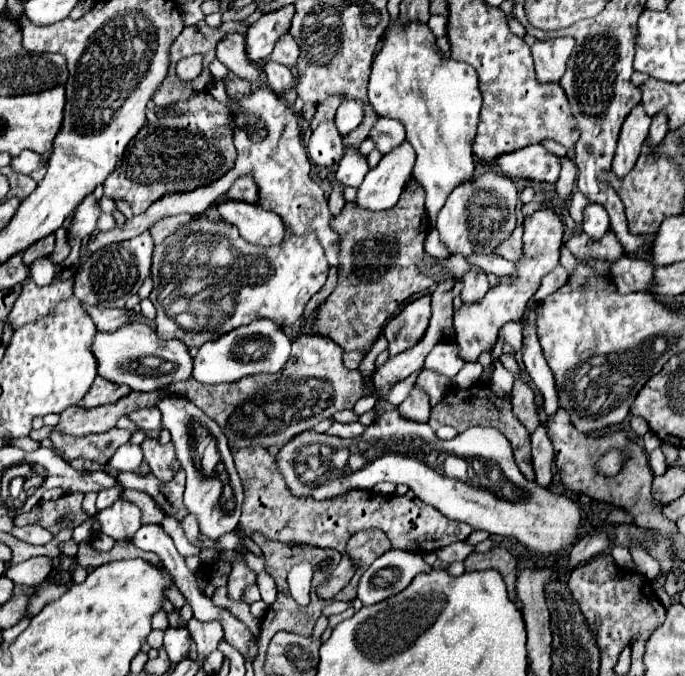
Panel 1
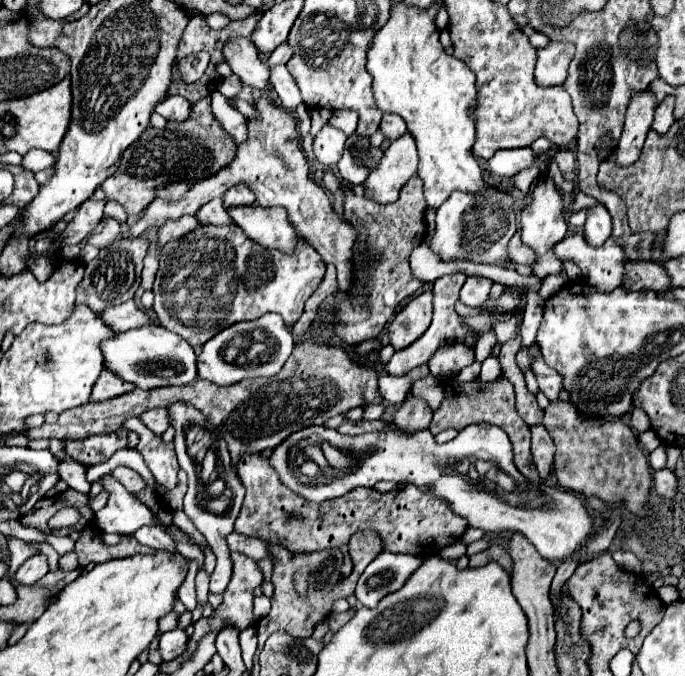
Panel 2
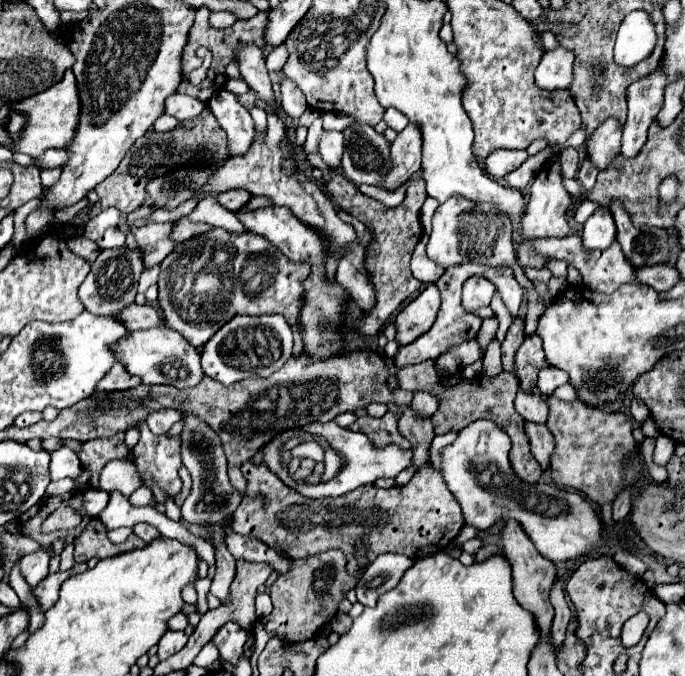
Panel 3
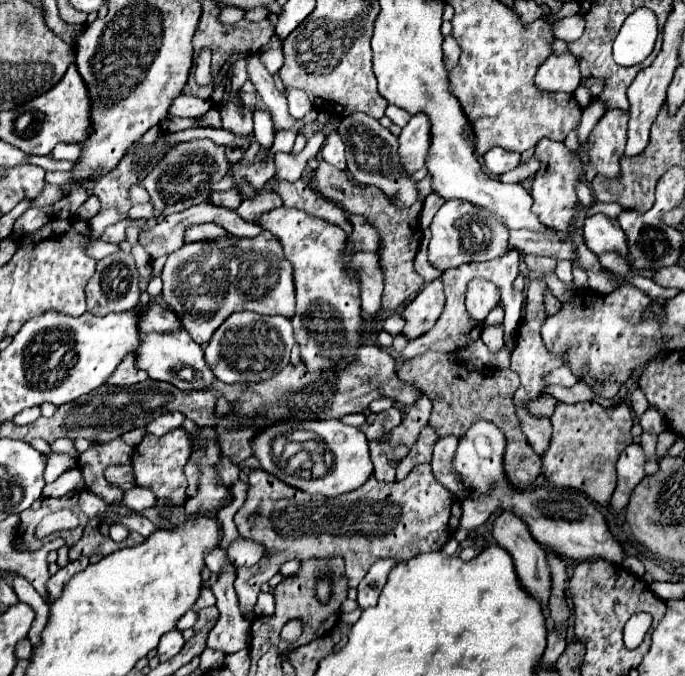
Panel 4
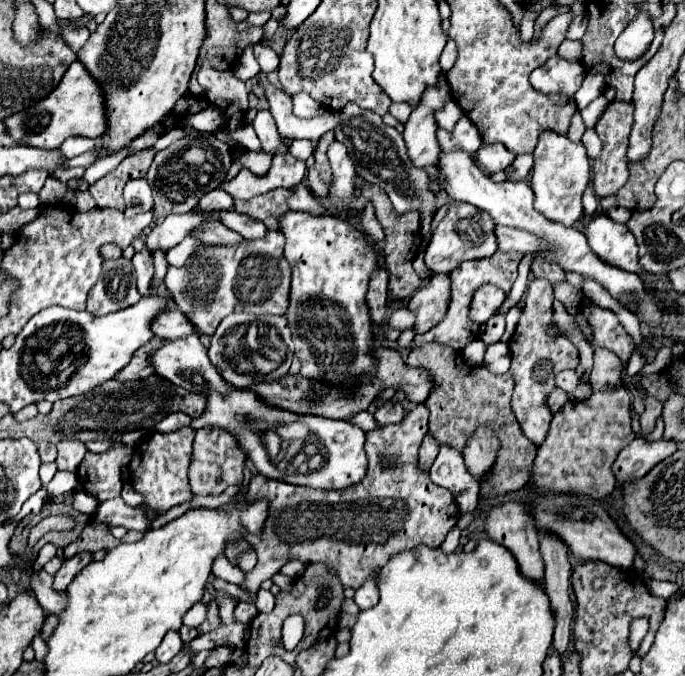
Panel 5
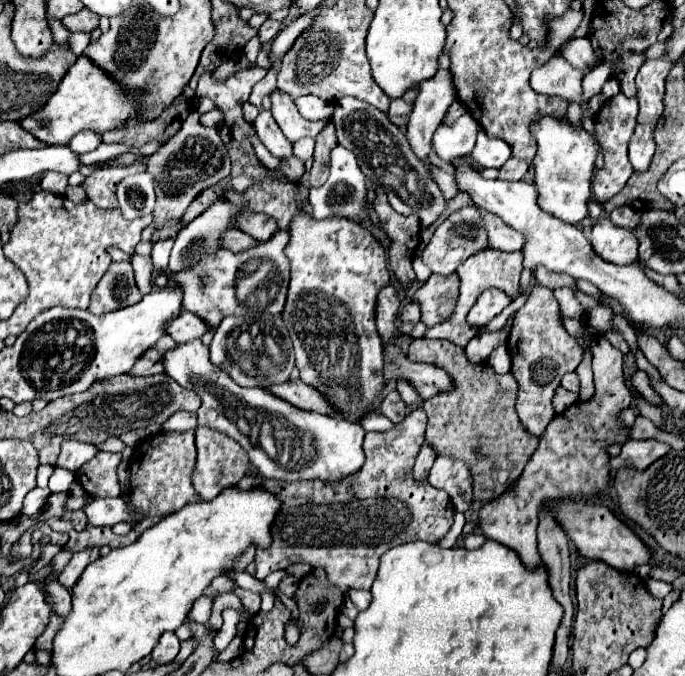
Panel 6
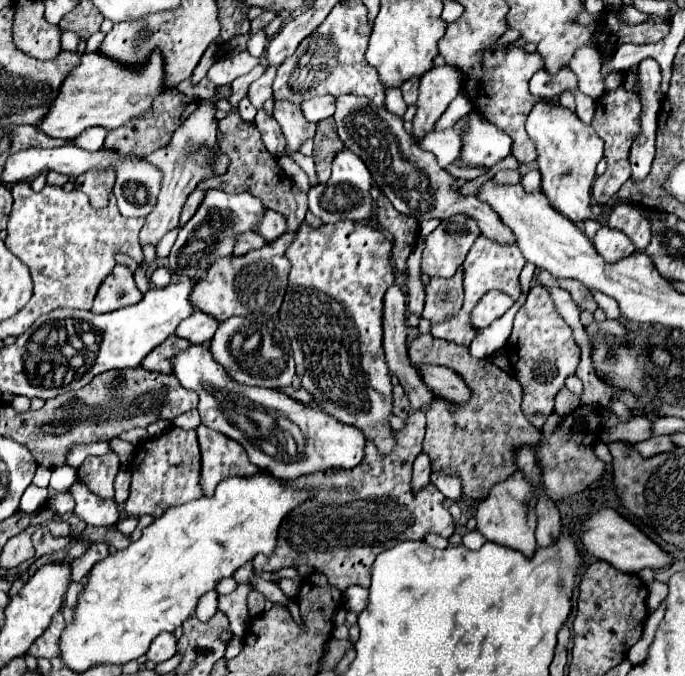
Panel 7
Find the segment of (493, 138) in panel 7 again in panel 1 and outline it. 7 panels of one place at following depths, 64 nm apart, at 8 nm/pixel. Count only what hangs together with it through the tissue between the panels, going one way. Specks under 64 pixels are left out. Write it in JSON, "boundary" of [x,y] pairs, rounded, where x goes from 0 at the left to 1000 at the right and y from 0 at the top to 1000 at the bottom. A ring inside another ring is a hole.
{"boundary":[[[768,216],[721,237],[721,249],[742,263],[812,272],[818,260],[818,237],[791,216]]]}

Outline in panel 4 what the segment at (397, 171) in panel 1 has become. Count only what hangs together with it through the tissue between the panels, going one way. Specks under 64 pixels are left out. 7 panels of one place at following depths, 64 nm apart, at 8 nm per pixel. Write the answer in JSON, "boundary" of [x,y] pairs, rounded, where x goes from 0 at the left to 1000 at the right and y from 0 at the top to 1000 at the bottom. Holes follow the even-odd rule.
{"boundary":[[[610,166],[607,172],[601,172],[599,180],[587,189],[581,204],[584,204],[584,231],[587,231],[590,251],[601,257],[619,249],[631,216],[625,172],[619,166]]]}

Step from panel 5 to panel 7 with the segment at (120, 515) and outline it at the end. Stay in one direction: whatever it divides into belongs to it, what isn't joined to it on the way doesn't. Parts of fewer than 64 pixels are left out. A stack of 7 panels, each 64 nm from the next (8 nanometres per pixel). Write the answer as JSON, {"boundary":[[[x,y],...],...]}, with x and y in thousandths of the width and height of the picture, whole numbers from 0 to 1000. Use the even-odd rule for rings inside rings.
{"boundary":[[[111,713],[102,722],[102,731],[111,740],[108,760],[123,769],[128,778],[164,778],[172,772],[175,754],[166,740],[149,740],[131,728],[123,716]]]}

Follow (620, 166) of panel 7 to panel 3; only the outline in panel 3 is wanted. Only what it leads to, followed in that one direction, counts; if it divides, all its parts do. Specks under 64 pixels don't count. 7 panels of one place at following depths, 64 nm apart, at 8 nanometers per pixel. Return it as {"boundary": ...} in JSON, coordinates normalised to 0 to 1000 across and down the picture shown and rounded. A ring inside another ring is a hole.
{"boundary":[[[885,175],[858,204],[855,222],[861,240],[873,249],[882,251],[893,243],[893,237],[905,228],[908,216],[908,183],[902,175]]]}

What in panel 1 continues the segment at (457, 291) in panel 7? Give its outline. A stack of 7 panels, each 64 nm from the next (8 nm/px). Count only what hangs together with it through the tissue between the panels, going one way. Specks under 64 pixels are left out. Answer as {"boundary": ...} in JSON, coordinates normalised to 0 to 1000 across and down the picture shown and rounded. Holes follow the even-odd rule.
{"boundary":[[[628,435],[596,447],[581,467],[575,467],[564,485],[561,497],[569,509],[569,527],[578,527],[599,512],[604,512],[622,491],[628,476]]]}

